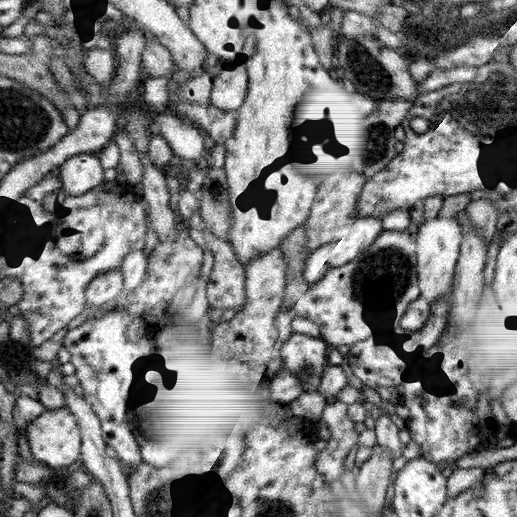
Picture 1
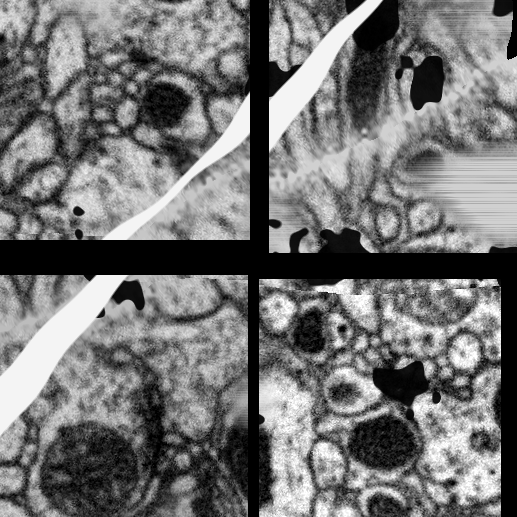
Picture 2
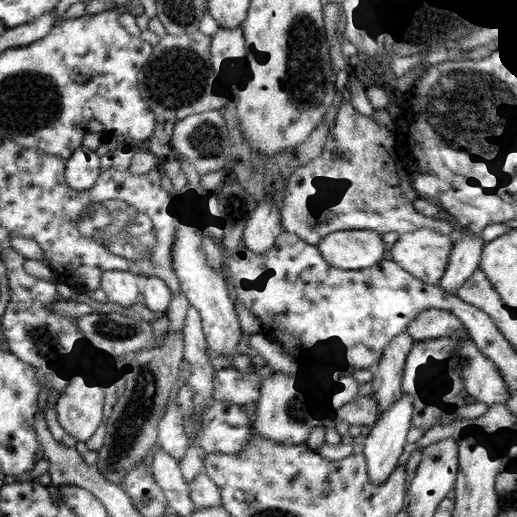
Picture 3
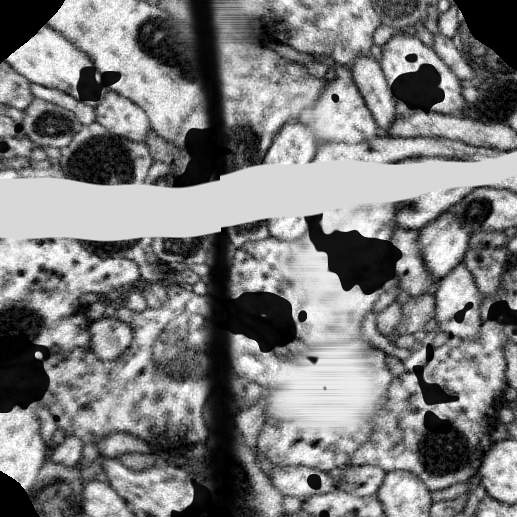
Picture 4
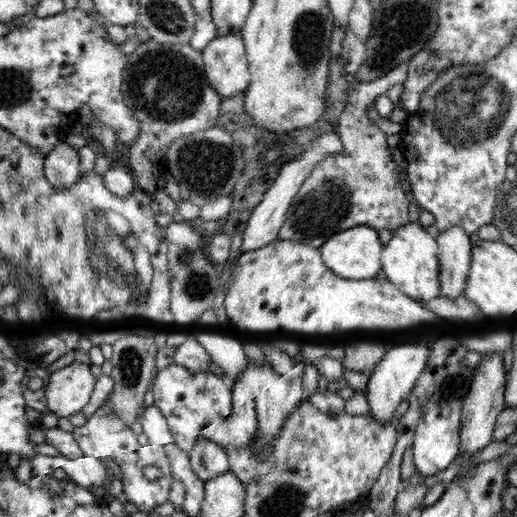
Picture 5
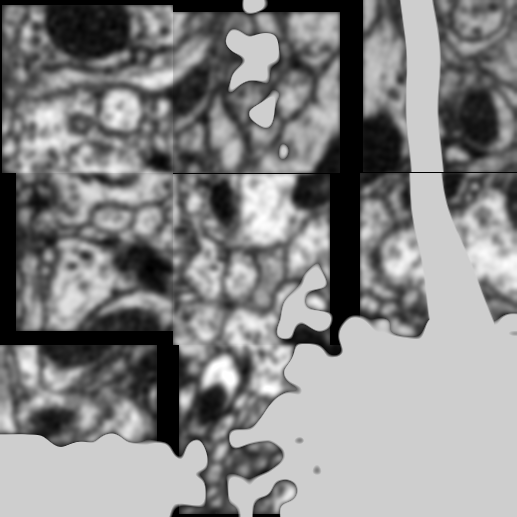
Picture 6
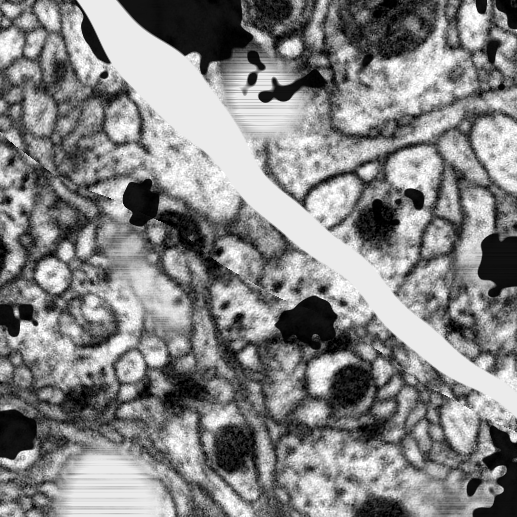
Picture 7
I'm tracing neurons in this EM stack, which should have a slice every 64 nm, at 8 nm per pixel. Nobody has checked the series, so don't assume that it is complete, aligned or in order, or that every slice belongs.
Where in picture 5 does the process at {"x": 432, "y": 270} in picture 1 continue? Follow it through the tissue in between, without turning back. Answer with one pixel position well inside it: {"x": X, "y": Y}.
{"x": 412, "y": 266}

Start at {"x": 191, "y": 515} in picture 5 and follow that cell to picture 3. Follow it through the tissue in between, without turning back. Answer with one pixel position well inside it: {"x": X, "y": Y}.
{"x": 167, "y": 471}

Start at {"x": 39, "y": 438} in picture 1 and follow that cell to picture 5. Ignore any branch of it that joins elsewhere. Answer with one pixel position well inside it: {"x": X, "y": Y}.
{"x": 70, "y": 391}

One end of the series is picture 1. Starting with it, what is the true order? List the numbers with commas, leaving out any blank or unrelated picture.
1, 6, 7, 2, 3, 4, 5

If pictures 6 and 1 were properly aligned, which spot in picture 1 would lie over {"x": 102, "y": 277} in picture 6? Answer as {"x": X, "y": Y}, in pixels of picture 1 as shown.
{"x": 121, "y": 356}

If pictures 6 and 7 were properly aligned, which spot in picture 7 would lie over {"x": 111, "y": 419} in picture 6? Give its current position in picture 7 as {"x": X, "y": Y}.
{"x": 310, "y": 470}

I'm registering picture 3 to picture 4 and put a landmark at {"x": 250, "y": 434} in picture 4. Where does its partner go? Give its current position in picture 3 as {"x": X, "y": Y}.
{"x": 181, "y": 378}

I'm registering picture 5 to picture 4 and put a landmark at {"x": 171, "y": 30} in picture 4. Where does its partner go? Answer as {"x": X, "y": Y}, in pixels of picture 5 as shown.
{"x": 320, "y": 53}

